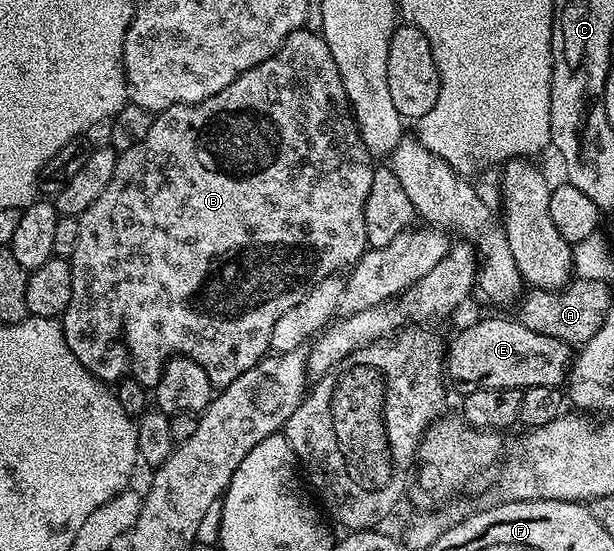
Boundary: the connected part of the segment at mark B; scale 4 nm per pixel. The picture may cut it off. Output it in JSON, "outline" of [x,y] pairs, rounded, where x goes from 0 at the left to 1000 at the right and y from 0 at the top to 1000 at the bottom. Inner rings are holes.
{"outline":[[[493,51],[476,58],[459,85],[436,109],[404,123],[371,160],[339,174],[339,181],[308,192],[295,185],[272,200],[251,207],[248,232],[228,261],[197,274],[192,281],[189,312],[176,327],[176,341],[163,348],[156,370],[135,388],[125,390],[130,430],[124,434],[124,457],[111,472],[117,486],[117,544],[99,574],[101,601],[111,632],[163,691],[191,697],[200,686],[220,686],[239,704],[256,701],[272,657],[292,646],[309,650],[339,682],[344,702],[360,704],[378,697],[384,682],[397,682],[440,635],[443,595],[450,581],[463,574],[515,515],[529,505],[546,503],[552,494],[573,486],[599,452],[593,414],[593,370],[599,363],[599,341],[606,341],[606,319],[612,301],[583,238],[583,223],[570,196],[554,131],[534,80],[523,60]]]}

